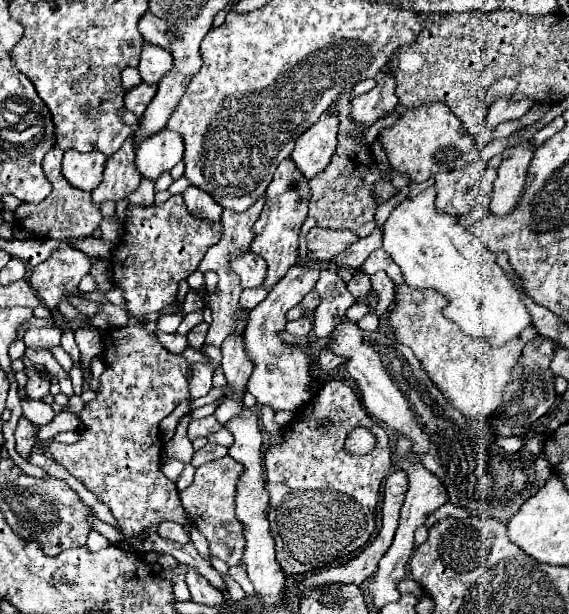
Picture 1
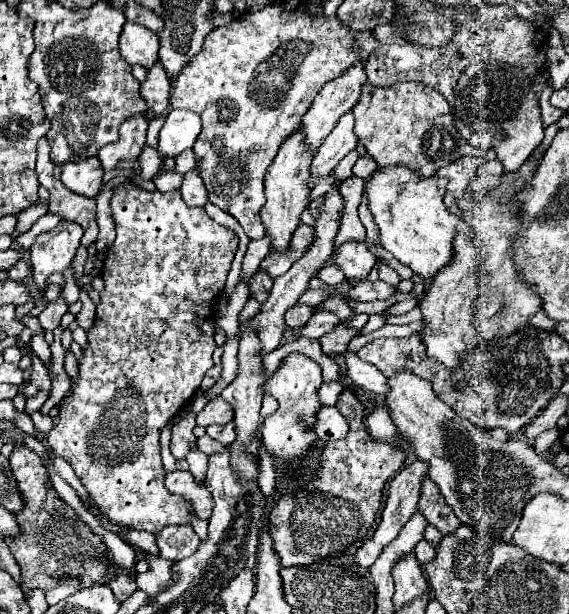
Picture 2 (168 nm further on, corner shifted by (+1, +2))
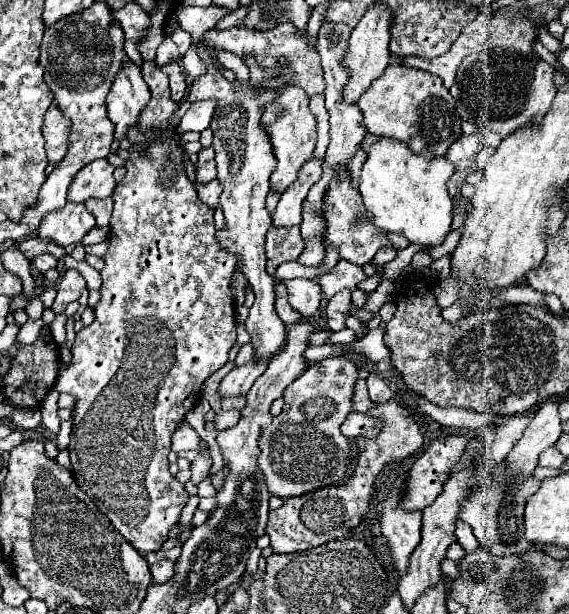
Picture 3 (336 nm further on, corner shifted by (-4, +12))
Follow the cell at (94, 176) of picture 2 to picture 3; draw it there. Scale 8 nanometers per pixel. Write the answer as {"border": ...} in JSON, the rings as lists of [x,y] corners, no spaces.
{"border":[[[94,160],[88,166],[84,166],[68,192],[68,200],[84,202],[88,198],[108,198],[112,196],[116,188],[116,180],[112,176],[114,166],[108,164],[108,160]]]}

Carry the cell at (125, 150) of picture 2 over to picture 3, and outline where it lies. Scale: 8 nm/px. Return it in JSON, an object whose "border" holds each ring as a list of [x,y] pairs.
{"border":[[[124,56],[122,70],[114,76],[110,94],[106,98],[108,116],[116,126],[116,138],[126,138],[128,126],[138,124],[138,116],[150,100],[150,88],[140,74],[140,66],[136,66],[128,56]]]}

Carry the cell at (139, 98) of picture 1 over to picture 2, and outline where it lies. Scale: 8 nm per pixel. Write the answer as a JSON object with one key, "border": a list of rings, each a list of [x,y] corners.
{"border":[[[157,62],[157,66],[149,70],[147,80],[141,84],[141,94],[147,102],[147,108],[155,114],[163,114],[169,104],[169,90],[171,90],[171,80]]]}

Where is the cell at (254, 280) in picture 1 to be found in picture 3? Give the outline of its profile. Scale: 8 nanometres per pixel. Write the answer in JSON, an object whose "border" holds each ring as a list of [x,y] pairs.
{"border":[[[276,282],[276,312],[278,316],[282,318],[282,322],[286,326],[292,326],[296,322],[302,320],[300,312],[296,312],[290,304],[288,304],[288,294],[286,294],[286,288],[282,282]]]}

